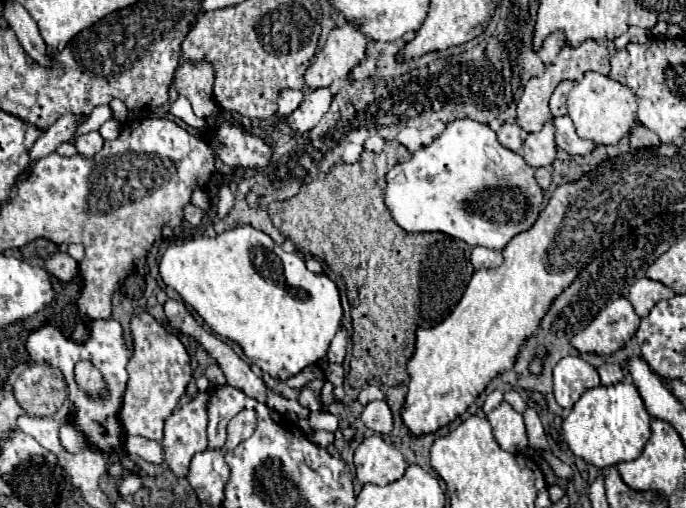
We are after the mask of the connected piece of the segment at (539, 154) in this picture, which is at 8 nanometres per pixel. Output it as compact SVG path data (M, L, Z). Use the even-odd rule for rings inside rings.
M548 121L538 133L530 133L524 141L524 159L530 167L548 167L556 157L556 141L554 141L554 123Z

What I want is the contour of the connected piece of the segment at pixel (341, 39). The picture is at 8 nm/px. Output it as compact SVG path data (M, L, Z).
M344 23L330 31L324 49L312 59L304 73L304 85L310 91L330 87L338 79L346 79L350 71L364 59L368 37L352 23Z

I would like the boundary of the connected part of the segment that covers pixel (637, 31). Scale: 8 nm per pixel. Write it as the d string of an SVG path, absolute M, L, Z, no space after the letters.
M630 27L626 35L614 39L614 45L616 45L616 49L624 49L628 43L646 43L646 41L648 41L648 35L650 35L648 29L642 29L642 27Z

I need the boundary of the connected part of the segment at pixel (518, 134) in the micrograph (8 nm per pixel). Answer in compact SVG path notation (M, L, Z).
M502 125L500 133L498 133L498 141L508 147L510 151L520 151L522 147L522 129L518 125Z

